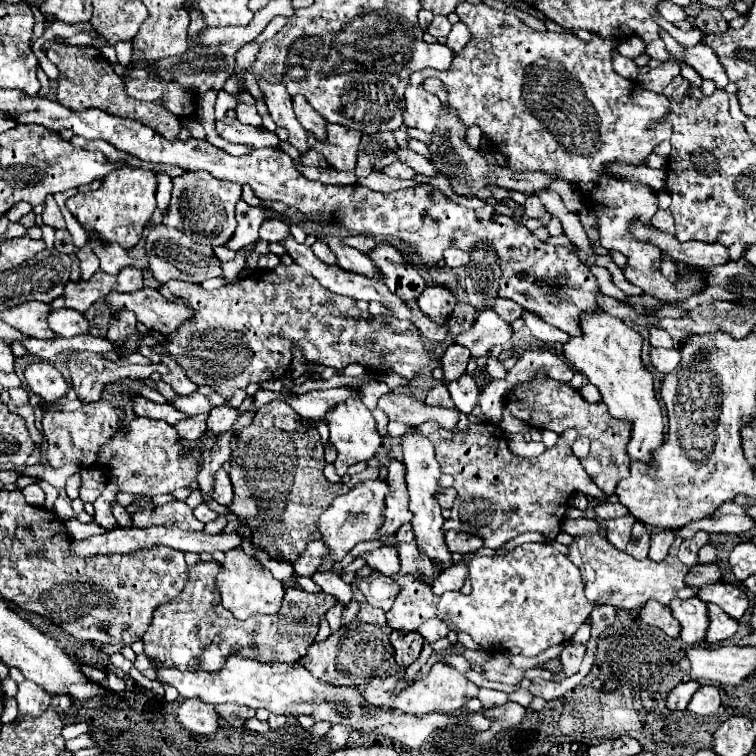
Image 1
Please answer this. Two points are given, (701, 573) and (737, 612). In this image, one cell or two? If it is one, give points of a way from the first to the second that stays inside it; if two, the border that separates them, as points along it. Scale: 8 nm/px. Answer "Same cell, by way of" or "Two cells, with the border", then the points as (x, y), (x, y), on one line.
Two cells, with the border (698, 589), (703, 588), (705, 585), (710, 585), (716, 582), (723, 581)

